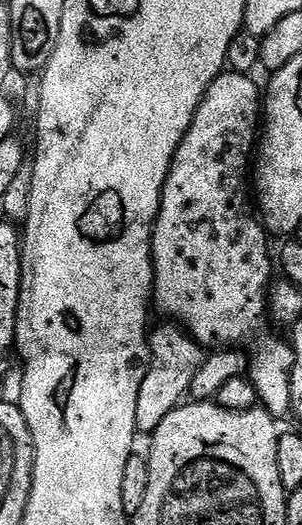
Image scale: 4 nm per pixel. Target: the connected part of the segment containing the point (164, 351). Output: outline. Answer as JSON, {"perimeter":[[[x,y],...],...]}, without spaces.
{"perimeter":[[[164,324],[151,331],[148,340],[150,357],[148,359],[148,371],[138,388],[138,404],[136,405],[136,429],[141,435],[151,436],[189,397],[192,384],[196,380],[196,373],[202,369],[205,361],[205,351],[195,340],[189,336],[188,331],[179,324]]]}

